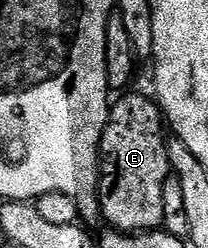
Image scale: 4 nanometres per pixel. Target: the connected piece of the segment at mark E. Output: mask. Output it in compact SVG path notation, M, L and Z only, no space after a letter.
M125 95L118 103L116 100L101 135L97 198L101 200L101 219L115 231L155 231L163 224L163 185L171 174L167 123L160 106L149 99L145 95Z

